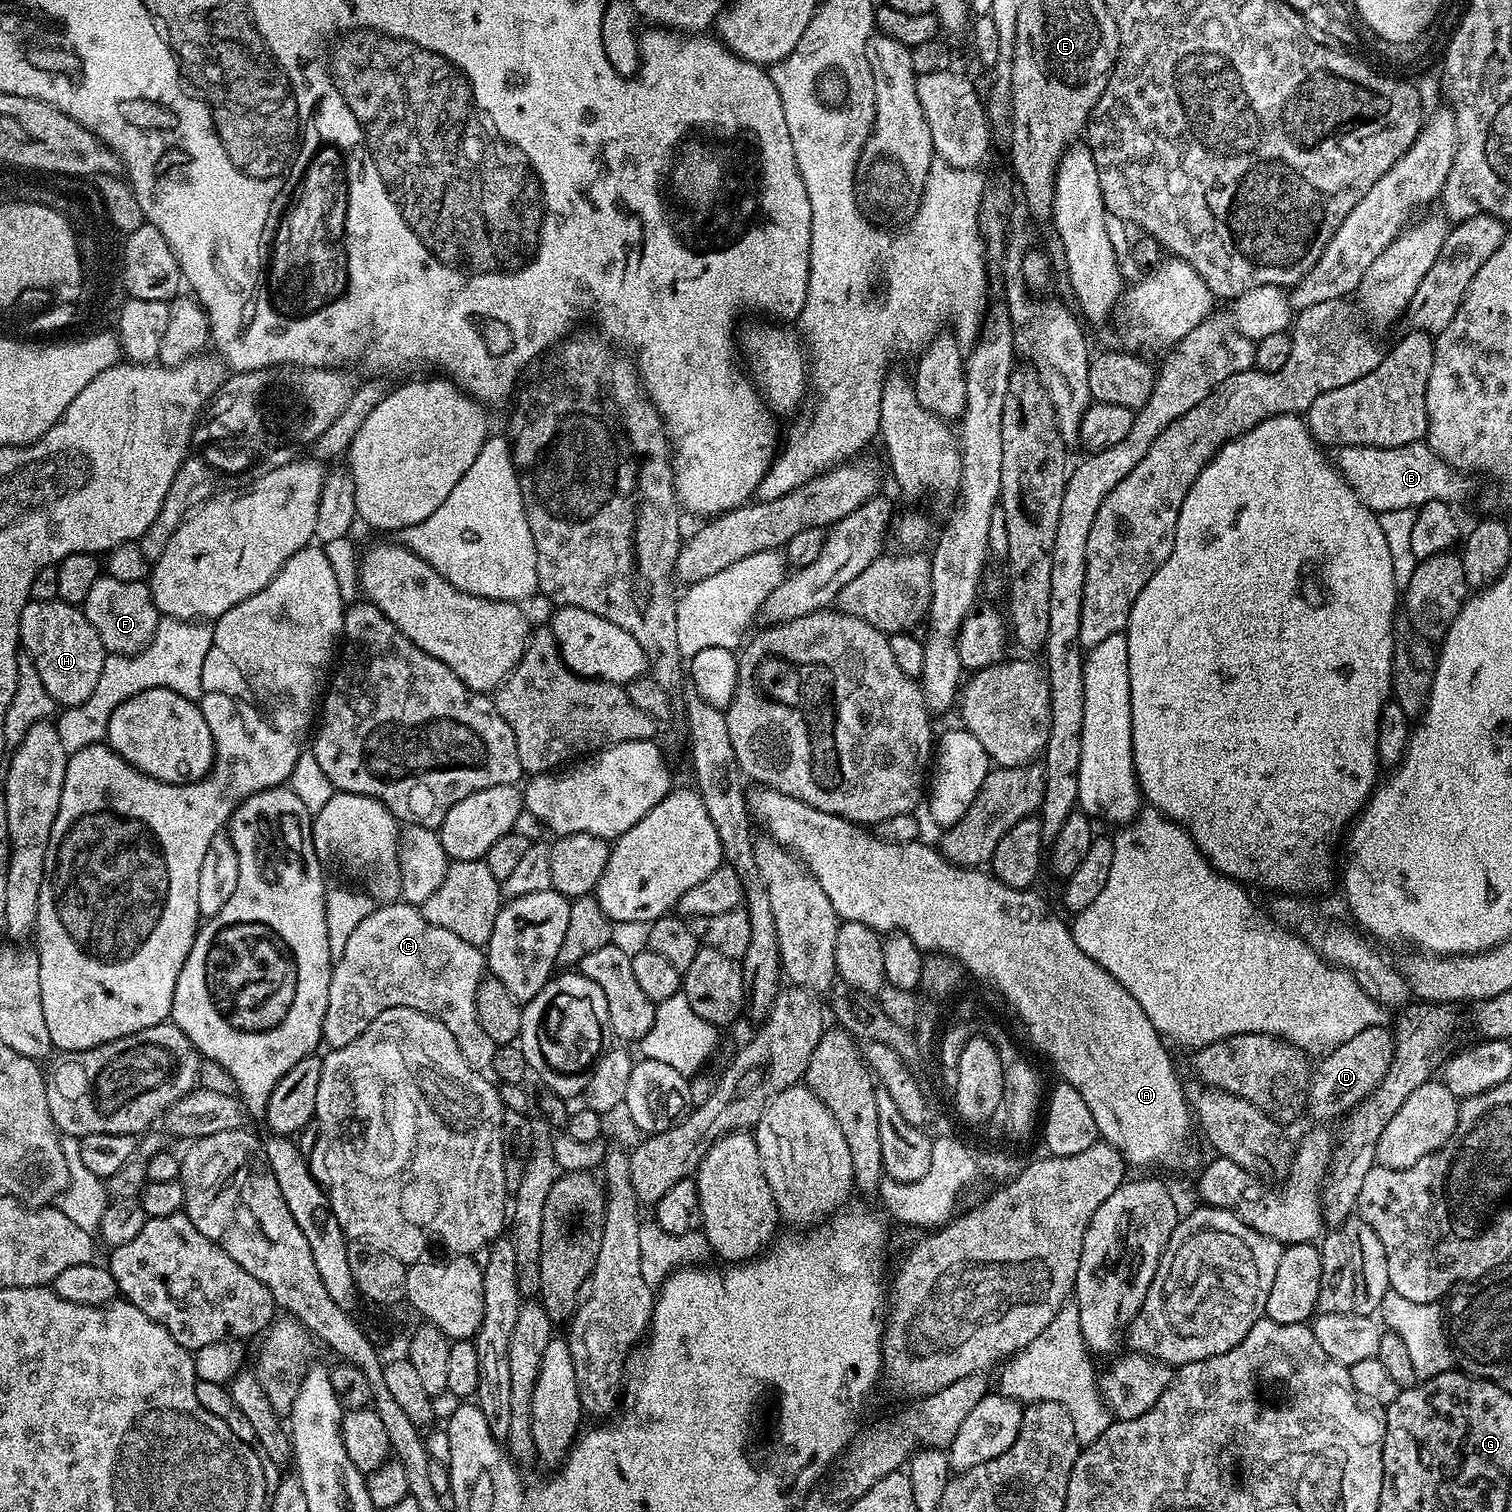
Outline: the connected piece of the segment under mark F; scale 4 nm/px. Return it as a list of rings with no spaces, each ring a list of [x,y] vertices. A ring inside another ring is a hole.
[[[107,574],[101,575],[94,586],[90,586],[90,594],[86,594],[82,611],[90,626],[98,630],[105,653],[117,656],[135,656],[145,648],[154,638],[154,630],[162,619],[145,581],[118,582],[118,578]]]

